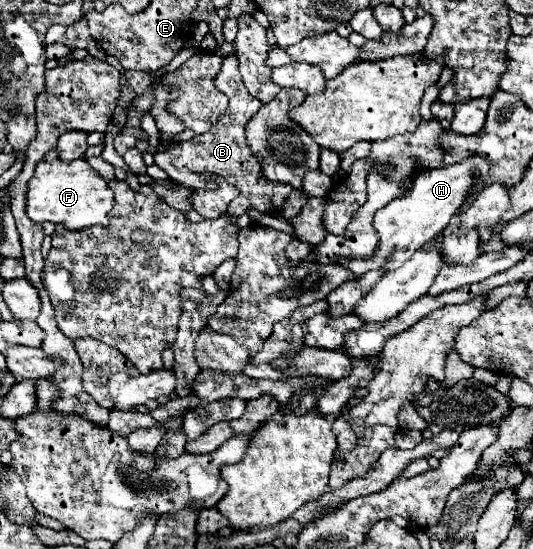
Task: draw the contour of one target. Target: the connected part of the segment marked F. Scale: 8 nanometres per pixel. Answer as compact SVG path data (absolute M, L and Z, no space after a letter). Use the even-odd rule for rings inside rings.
M75 159L69 163L61 161L39 161L35 175L27 185L27 207L25 213L35 223L61 223L69 231L79 231L91 225L107 225L109 211L113 207L113 193L107 181L85 161Z

